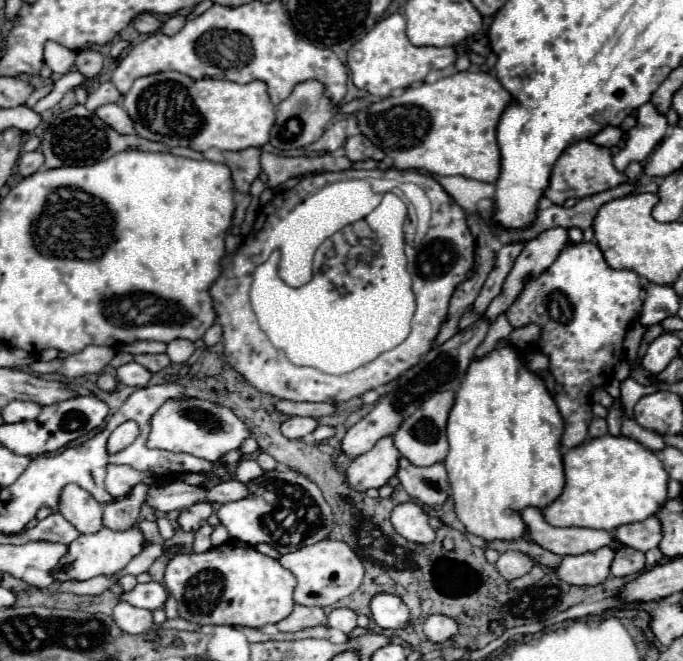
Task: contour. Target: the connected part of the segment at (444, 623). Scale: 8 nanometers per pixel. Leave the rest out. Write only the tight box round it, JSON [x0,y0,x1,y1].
[424,614,458,644]

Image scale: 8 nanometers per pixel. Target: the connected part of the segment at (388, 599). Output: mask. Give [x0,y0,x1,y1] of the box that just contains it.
[370,594,410,630]

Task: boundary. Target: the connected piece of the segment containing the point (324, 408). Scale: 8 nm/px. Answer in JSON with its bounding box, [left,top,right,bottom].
[276,400,336,418]

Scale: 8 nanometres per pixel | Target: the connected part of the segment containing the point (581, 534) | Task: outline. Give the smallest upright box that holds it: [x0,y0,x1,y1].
[522,508,622,556]

